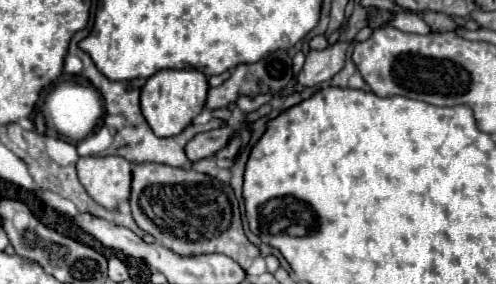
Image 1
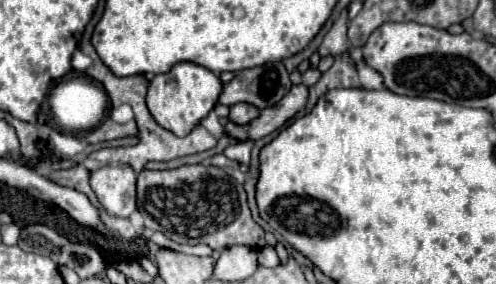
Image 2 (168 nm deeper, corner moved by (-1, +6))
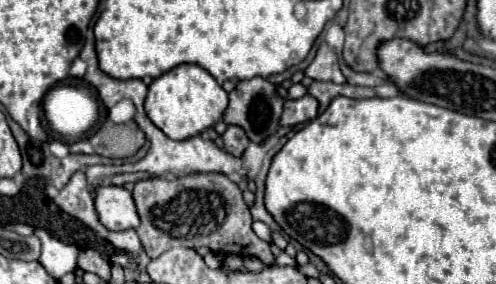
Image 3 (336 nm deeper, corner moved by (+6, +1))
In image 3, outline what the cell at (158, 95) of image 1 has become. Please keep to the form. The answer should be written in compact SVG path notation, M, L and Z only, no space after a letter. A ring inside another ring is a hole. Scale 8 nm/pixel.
M180 64L154 78L148 86L148 96L144 102L152 124L172 140L186 140L214 126L214 122L222 118L224 106L228 106L228 94L204 68L196 64Z

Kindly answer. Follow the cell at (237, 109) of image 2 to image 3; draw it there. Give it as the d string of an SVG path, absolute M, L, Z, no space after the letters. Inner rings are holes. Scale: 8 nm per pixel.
M230 124L230 126L226 128L226 132L222 134L222 138L224 138L226 152L230 152L230 154L234 154L234 156L242 156L242 152L244 152L244 150L248 148L248 144L250 144L246 132L244 132L240 126L236 126L236 124Z

